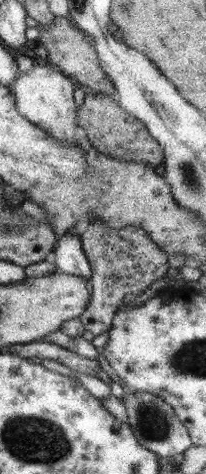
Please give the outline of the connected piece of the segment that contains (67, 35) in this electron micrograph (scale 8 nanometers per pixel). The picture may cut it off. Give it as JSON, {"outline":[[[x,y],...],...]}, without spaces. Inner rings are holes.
{"outline":[[[32,17],[26,21],[28,27],[36,27],[40,30],[39,45],[45,47],[48,51],[47,60],[50,65],[59,72],[63,72],[77,86],[82,87],[86,92],[100,93],[109,96],[114,86],[111,80],[107,78],[107,73],[98,64],[97,52],[92,46],[92,37],[83,33],[68,17],[56,17],[49,27],[40,27],[38,22]]]}

